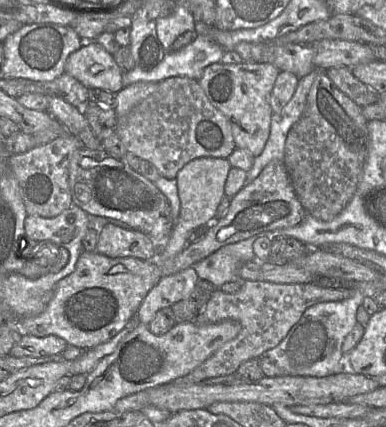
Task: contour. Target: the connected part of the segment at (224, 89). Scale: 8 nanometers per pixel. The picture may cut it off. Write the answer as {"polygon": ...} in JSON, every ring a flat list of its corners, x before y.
{"polygon":[[220,61,207,66,198,80,209,101,229,121,236,147,248,151,253,157,261,154,269,137,270,97,280,71,270,63,225,64]]}

